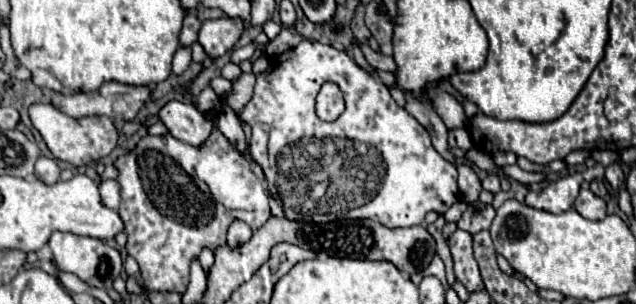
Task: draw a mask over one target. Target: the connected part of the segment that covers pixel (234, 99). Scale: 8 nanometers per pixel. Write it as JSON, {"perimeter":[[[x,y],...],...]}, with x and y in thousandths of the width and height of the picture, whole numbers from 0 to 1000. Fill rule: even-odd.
{"perimeter":[[[393,237],[393,243],[381,243],[374,270],[368,270],[368,303],[358,316],[358,342],[362,355],[377,375],[384,362],[384,349],[393,336],[396,322],[396,296],[399,296],[399,276],[403,276],[403,250]]]}

